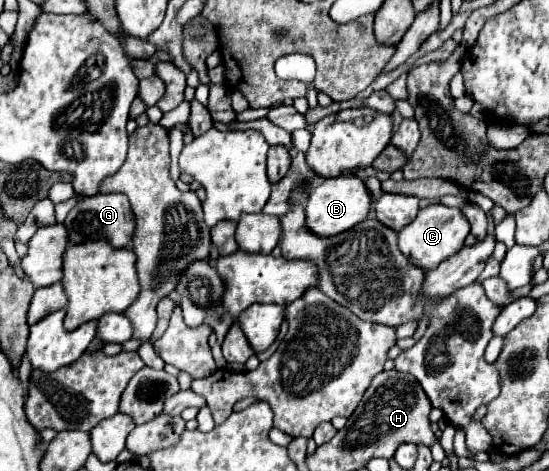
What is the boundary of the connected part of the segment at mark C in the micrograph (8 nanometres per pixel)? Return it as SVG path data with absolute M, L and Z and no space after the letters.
M435 203L425 209L419 209L417 217L399 231L399 249L413 265L429 271L437 267L443 259L455 255L463 247L467 235L469 235L469 221L463 217L463 213L459 209Z

